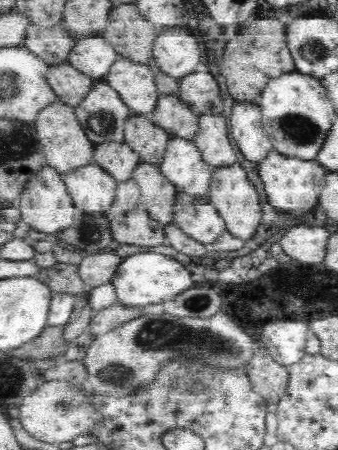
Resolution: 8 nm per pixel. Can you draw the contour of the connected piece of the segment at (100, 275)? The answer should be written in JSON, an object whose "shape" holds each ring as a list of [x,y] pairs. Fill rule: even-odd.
{"shape":[[[100,250],[95,254],[83,257],[79,264],[79,274],[82,276],[85,285],[93,289],[108,283],[116,275],[124,257],[116,251],[108,252]]]}

